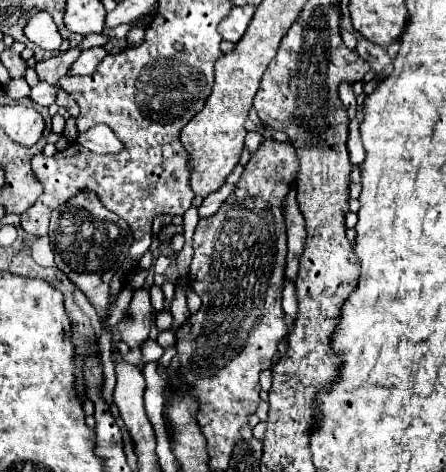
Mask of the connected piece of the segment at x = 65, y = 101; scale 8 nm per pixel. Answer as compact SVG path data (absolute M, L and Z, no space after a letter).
M60 90L60 94L58 94L58 100L56 100L56 104L58 106L62 106L62 108L66 108L68 112L70 112L70 116L78 116L78 104L64 92L64 90Z

